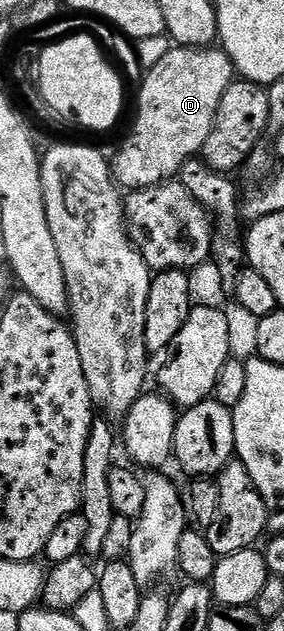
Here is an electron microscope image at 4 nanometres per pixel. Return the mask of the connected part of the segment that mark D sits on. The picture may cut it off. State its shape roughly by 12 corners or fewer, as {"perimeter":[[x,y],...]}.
{"perimeter":[[216,45],[147,71],[136,132],[110,163],[129,192],[203,152],[237,78]]}

